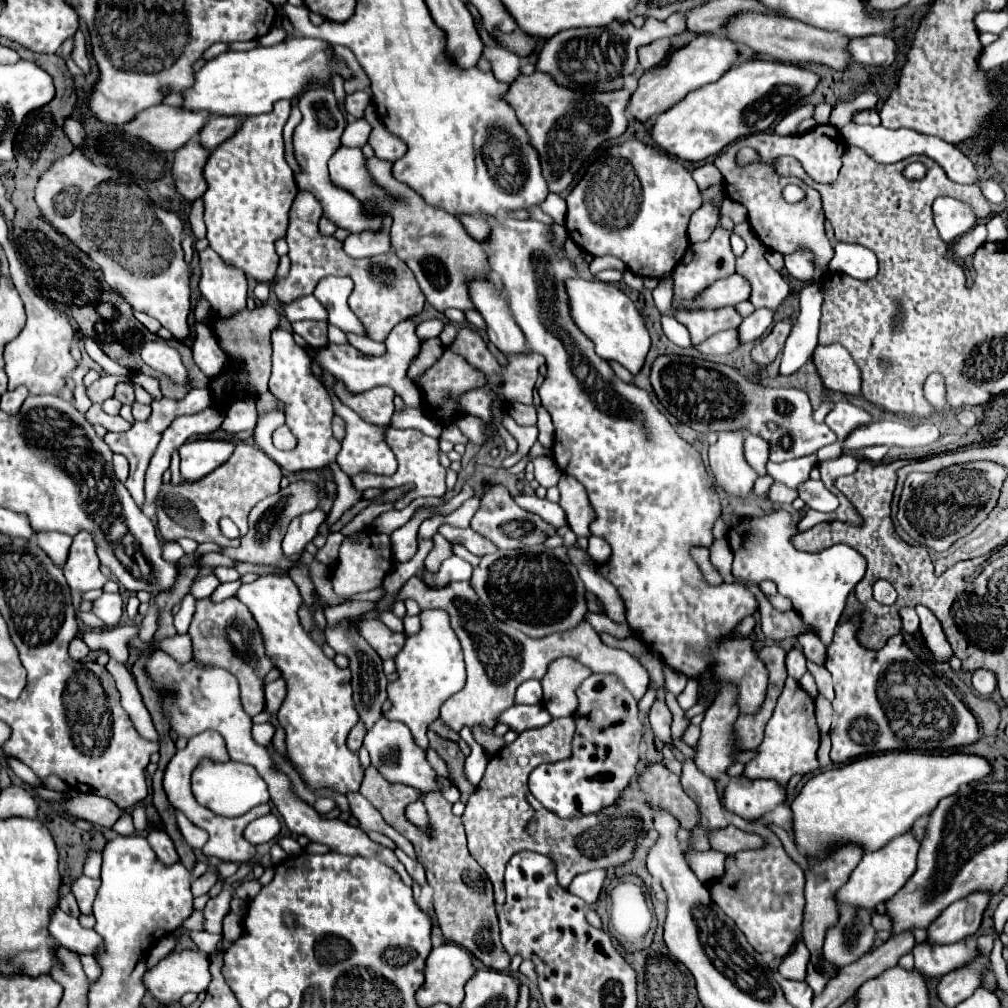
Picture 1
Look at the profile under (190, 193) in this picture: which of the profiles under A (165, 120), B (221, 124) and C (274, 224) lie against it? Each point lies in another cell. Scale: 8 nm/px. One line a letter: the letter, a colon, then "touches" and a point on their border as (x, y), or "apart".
A: touches (182, 145)
B: touches (201, 145)
C: touches (202, 175)

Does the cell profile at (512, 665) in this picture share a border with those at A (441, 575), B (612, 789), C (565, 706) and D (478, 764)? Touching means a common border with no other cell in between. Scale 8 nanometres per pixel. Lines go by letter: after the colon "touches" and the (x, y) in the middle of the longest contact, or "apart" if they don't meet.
A: touches (445, 585)
B: touches (621, 682)
C: touches (570, 657)
D: touches (465, 726)

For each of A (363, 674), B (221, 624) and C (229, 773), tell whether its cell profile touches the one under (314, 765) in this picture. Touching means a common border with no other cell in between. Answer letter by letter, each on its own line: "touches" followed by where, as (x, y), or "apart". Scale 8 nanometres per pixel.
A: touches (351, 694)
B: touches (257, 628)
C: apart

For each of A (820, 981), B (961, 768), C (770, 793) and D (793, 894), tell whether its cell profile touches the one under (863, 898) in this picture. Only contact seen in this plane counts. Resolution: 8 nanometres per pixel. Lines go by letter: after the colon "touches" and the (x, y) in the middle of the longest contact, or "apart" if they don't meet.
A: apart
B: touches (887, 843)
C: apart
D: apart

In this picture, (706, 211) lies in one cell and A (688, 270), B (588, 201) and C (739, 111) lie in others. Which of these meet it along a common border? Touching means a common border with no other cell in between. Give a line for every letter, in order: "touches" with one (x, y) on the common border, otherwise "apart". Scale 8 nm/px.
A: touches (708, 238)
B: touches (688, 222)
C: apart

